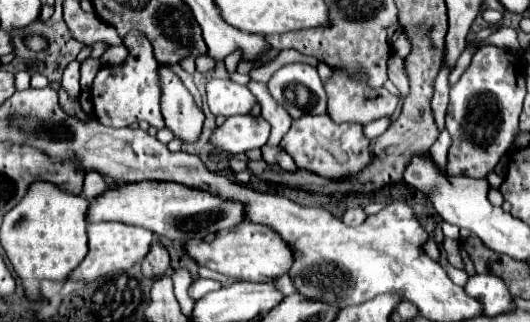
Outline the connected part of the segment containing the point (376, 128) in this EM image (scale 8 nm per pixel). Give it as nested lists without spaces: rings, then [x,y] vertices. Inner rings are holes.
[[[380,117],[380,119],[366,125],[366,137],[374,139],[374,137],[382,135],[390,125],[392,125],[392,117]]]

